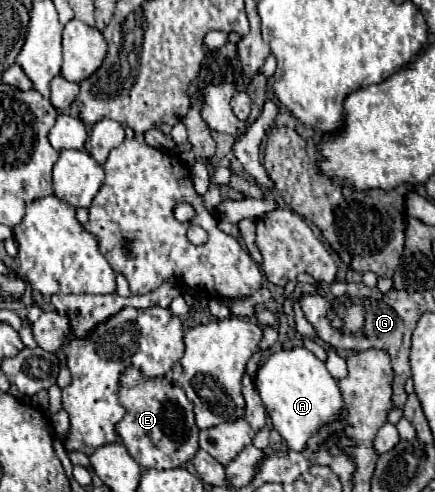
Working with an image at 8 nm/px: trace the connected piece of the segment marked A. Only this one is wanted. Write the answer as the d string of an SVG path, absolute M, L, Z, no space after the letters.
M304 347L270 355L256 373L256 389L272 417L274 429L292 451L304 451L308 439L324 425L334 423L344 411L344 399L336 379L328 373L326 365Z

